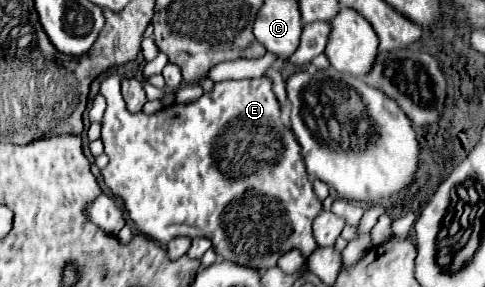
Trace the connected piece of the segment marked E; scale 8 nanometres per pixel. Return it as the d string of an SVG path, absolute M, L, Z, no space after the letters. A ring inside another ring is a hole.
M109 75L99 85L99 93L107 99L107 109L105 109L103 119L101 119L101 141L103 141L105 153L109 157L109 163L107 163L105 169L101 169L101 175L103 175L105 185L111 189L111 193L115 197L123 199L125 209L127 209L127 213L129 213L129 217L135 223L139 233L147 235L149 239L155 239L161 245L167 245L171 239L175 239L179 235L207 237L207 239L211 239L213 249L221 259L239 263L243 267L251 267L255 271L263 271L263 269L269 269L269 267L277 265L277 255L283 255L283 253L287 253L291 249L299 249L307 257L317 247L317 241L313 239L311 223L313 223L313 219L319 215L319 211L323 207L321 207L321 201L317 199L317 195L313 191L311 181L309 181L309 175L307 175L307 169L305 169L305 163L303 163L303 157L301 157L299 143L297 143L293 131L287 129L281 123L281 107L279 107L279 101L277 101L277 97L275 97L275 93L271 89L271 81L267 77L239 79L239 81L229 79L229 81L215 83L215 87L209 93L205 93L203 97L199 97L197 101L185 103L185 105L173 103L173 105L163 107L161 111L157 111L157 113L153 113L149 117L145 113L129 113L127 111L125 101L121 97L119 81L121 81L119 75ZM249 169L259 169L259 171L247 175Z

